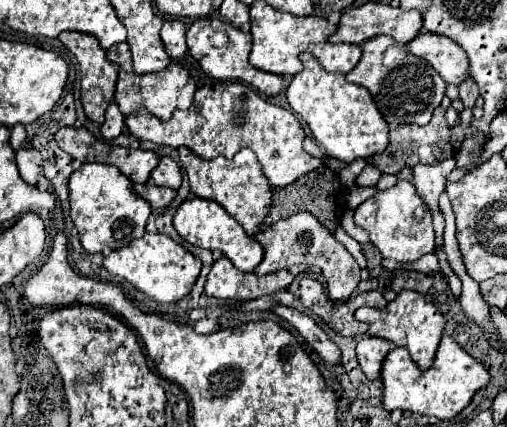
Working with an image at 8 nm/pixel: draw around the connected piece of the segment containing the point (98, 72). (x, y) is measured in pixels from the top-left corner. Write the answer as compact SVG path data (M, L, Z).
M63 32L59 36L59 40L75 54L75 58L79 60L79 72L81 72L81 104L83 110L87 114L89 120L101 124L105 118L105 110L113 100L113 92L115 92L115 84L117 84L117 72L119 66L107 60L107 52L99 46L99 40L91 34L85 32Z

